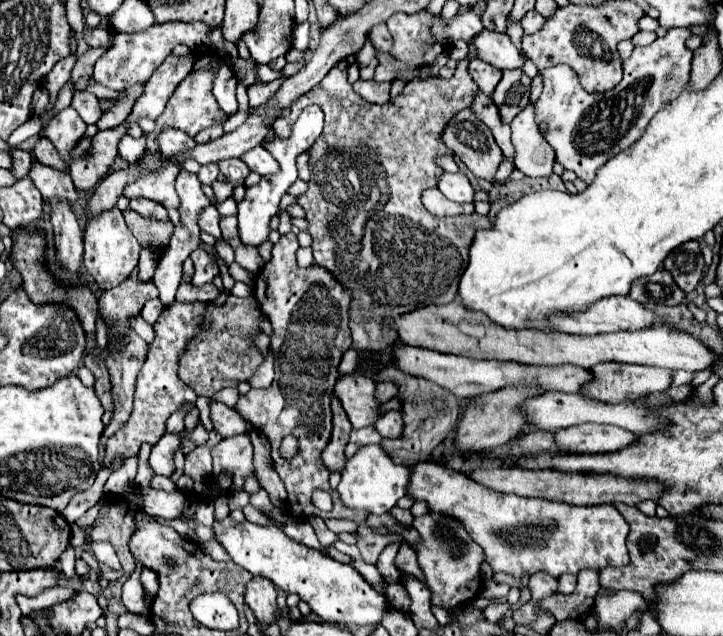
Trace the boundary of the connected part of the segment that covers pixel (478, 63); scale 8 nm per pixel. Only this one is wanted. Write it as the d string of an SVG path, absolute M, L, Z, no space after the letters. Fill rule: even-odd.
M469 58L469 72L471 72L471 78L475 80L475 84L479 86L479 90L485 92L487 96L491 96L497 82L501 80L501 70L497 70L495 66L491 66L479 58Z

